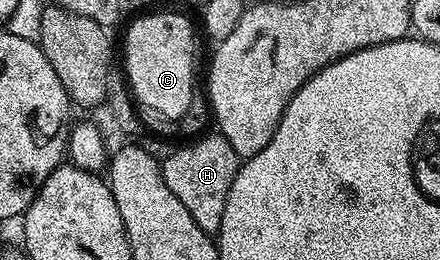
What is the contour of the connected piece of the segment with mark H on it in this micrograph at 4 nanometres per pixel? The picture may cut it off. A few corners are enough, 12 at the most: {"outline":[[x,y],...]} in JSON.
{"outline":[[207,132],[161,163],[169,192],[215,236],[241,159]]}

